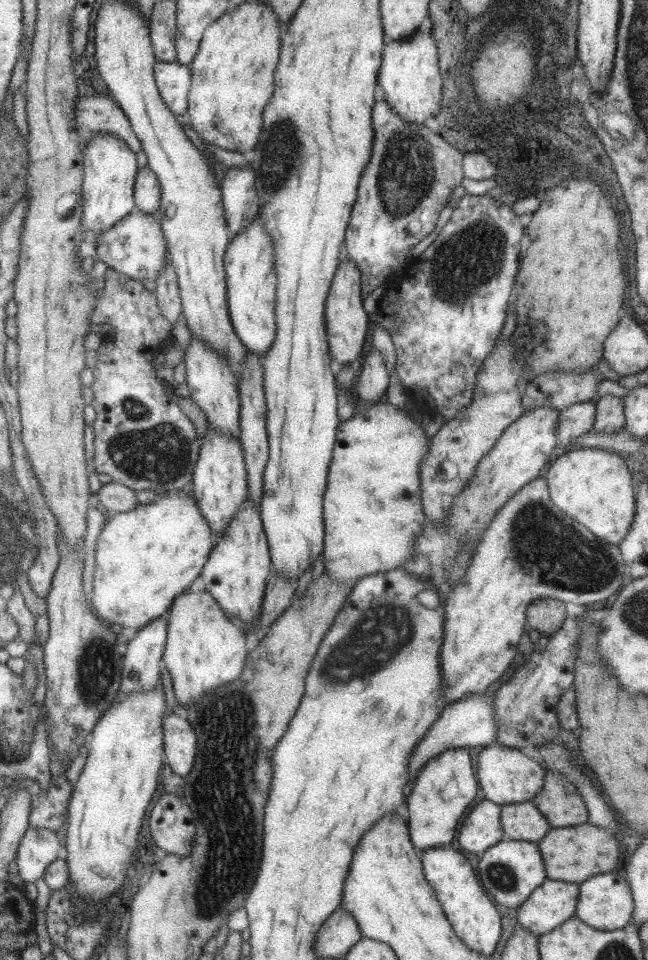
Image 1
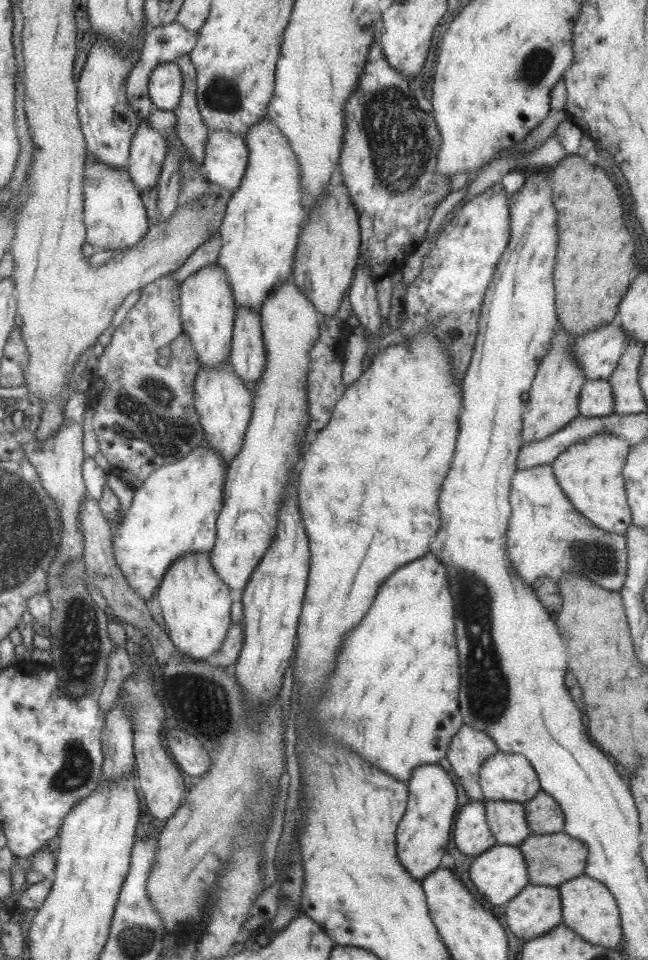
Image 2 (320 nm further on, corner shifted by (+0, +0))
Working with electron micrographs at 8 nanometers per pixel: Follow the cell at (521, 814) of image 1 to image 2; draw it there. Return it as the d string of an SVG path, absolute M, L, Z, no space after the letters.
M486 799L484 811L487 826L496 844L518 846L526 836L531 835L522 803Z

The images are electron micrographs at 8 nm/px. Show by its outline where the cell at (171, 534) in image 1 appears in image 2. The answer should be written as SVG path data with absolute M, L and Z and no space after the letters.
M197 446L178 461L153 470L135 492L131 506L122 514L119 525L112 530L111 546L114 559L127 584L140 596L149 600L157 590L163 573L179 555L185 553L209 553L216 538L216 521L223 505L223 482L226 466L216 450Z

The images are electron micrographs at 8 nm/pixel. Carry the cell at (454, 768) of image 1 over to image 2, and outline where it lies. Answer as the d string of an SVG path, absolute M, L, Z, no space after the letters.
M438 763L415 767L406 785L406 807L395 829L396 857L408 875L420 881L439 866L441 856L447 852L457 797L453 782Z

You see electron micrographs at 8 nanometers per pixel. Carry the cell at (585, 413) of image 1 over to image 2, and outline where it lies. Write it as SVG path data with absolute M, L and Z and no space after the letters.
M587 379L579 393L578 411L584 417L604 417L613 413L614 394L610 382L605 379Z

